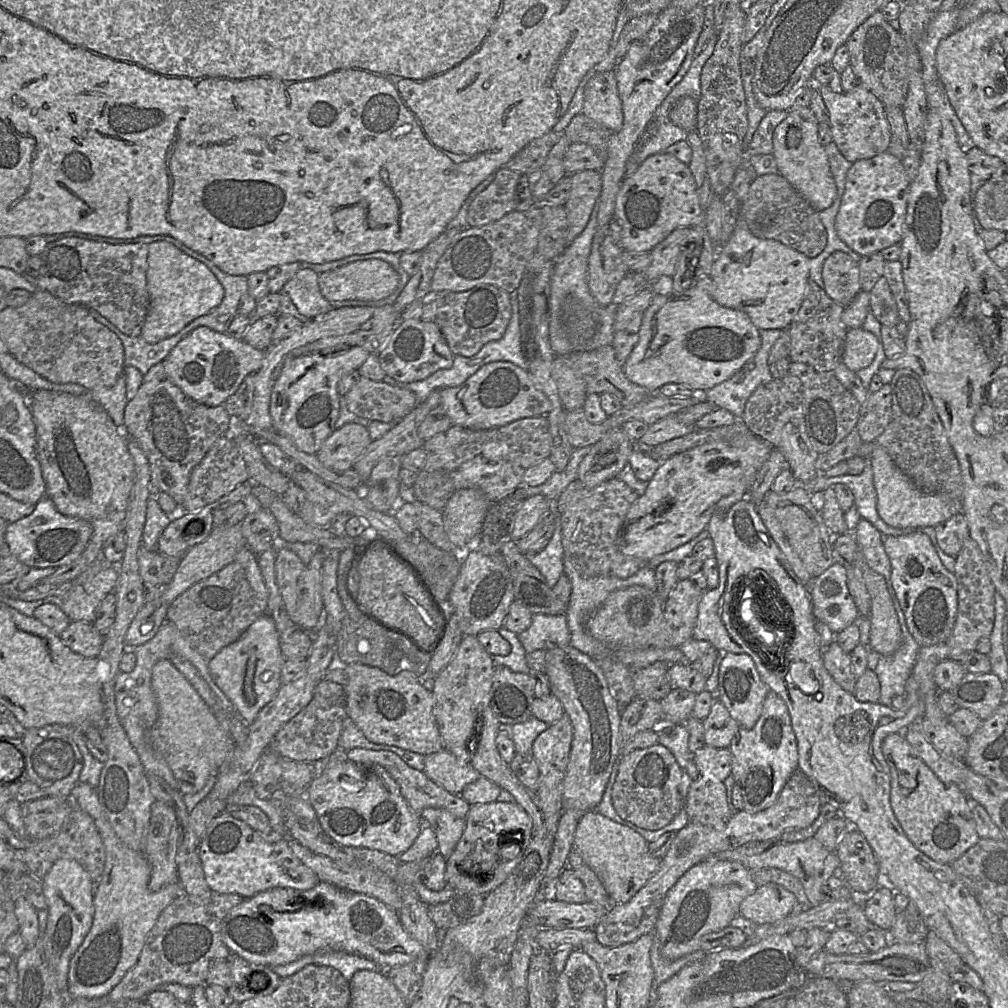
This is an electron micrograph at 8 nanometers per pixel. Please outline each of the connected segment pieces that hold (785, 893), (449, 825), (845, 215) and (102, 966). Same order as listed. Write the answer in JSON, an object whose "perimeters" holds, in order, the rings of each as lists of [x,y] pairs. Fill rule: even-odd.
{"perimeters":[[[[768,883],[758,886],[739,906],[739,915],[757,926],[778,922],[798,909],[796,896],[785,887]]],[[[425,808],[419,816],[424,824],[435,832],[438,842],[437,852],[447,859],[463,835],[465,819],[439,808]]],[[[888,151],[852,163],[835,218],[838,237],[861,256],[900,244],[910,182],[901,161]]],[[[78,782],[71,791],[70,800],[74,807],[91,816],[105,848],[104,871],[93,895],[93,923],[70,960],[66,990],[68,999],[94,999],[107,996],[136,965],[158,917],[174,900],[184,895],[184,889],[179,881],[167,884],[157,892],[148,889],[151,867],[144,850],[132,850],[118,838],[104,814],[95,788]]]]}

